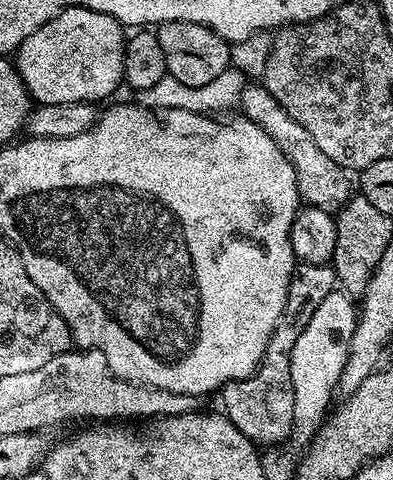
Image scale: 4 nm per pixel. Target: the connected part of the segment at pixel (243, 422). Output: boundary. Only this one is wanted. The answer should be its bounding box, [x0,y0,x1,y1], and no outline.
[221,263,338,447]

